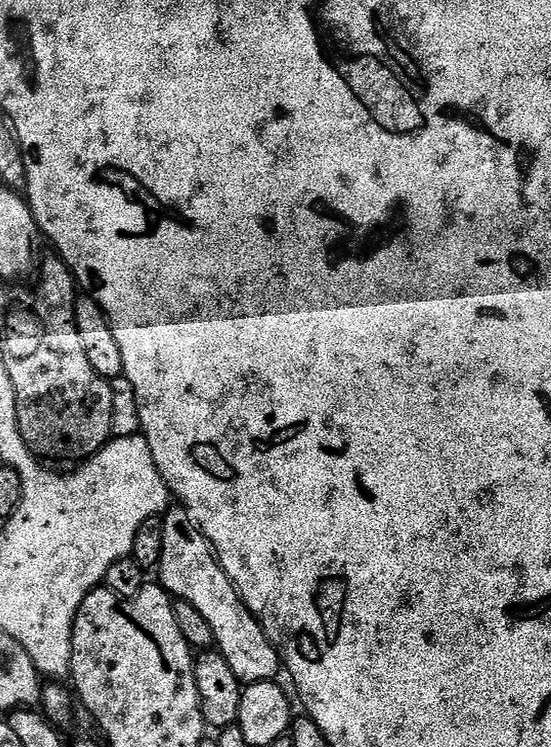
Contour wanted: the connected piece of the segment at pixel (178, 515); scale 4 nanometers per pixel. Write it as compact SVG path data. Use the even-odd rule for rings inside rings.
M182 506L169 507L163 513L162 558L158 569L158 583L169 596L185 600L210 622L214 630L216 648L230 662L230 670L247 686L276 680L282 672L280 653L268 641L268 635L254 618L254 614L236 593L232 580L224 573L224 568L212 550L212 543L200 532L200 527L192 521L191 514Z

